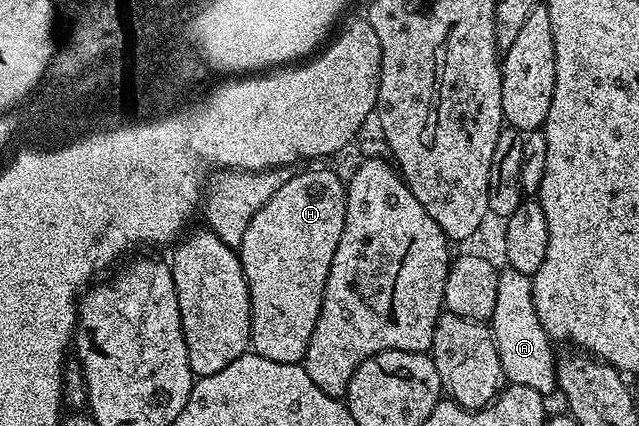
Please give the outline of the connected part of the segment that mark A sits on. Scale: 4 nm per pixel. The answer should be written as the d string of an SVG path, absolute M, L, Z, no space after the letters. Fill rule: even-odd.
M506 266L504 270L497 277L497 300L491 320L502 373L509 383L527 385L546 397L552 396L552 391L554 393L558 390L554 363L555 347L552 347L554 344L551 337L539 321L539 313L535 313L533 280L530 276L516 271L514 267Z

